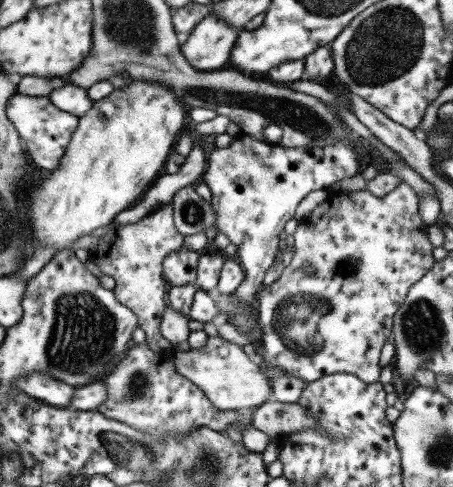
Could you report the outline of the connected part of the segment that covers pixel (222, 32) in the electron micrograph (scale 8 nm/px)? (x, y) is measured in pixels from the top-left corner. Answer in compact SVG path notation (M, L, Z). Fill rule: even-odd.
M210 12L180 46L182 55L198 71L225 68L239 32Z

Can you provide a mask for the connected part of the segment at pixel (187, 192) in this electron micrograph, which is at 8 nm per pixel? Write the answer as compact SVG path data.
M195 186L178 189L170 203L173 210L173 221L176 230L179 230L180 234L190 236L190 234L198 234L198 232L205 233L210 232L210 230L216 234L216 211L213 209L211 201L204 200L195 191Z

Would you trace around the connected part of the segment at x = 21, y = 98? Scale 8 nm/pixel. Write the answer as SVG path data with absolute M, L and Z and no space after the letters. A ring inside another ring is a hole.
M16 93L9 98L5 111L10 122L17 128L19 137L26 142L30 158L37 166L51 171L56 169L69 145L72 133L78 126L79 116L56 108L48 98L42 96L34 98L34 96Z

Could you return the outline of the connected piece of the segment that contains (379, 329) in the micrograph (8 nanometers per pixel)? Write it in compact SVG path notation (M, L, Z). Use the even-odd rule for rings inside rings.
M400 181L400 184L394 190L391 190L382 198L374 196L366 189L355 190L352 193L349 193L348 190L328 190L327 199L320 202L310 214L299 220L297 229L293 234L294 258L292 258L290 265L285 266L282 276L274 284L268 284L258 294L256 300L256 318L257 324L262 329L261 334L263 345L265 346L265 352L260 355L262 363L258 365L262 372L267 374L267 368L272 367L277 371L292 374L292 376L300 378L305 383L322 379L328 374L340 372L355 374L357 378L360 378L360 380L367 384L379 382L381 375L379 358L382 347L389 342L389 338L392 335L394 316L403 304L404 299L406 299L411 287L416 285L416 282L420 281L420 278L423 278L432 269L435 262L432 255L434 246L430 244L428 228L429 225L423 221L419 213L419 195L407 182ZM306 263L312 266L314 274L304 272L304 265Z

